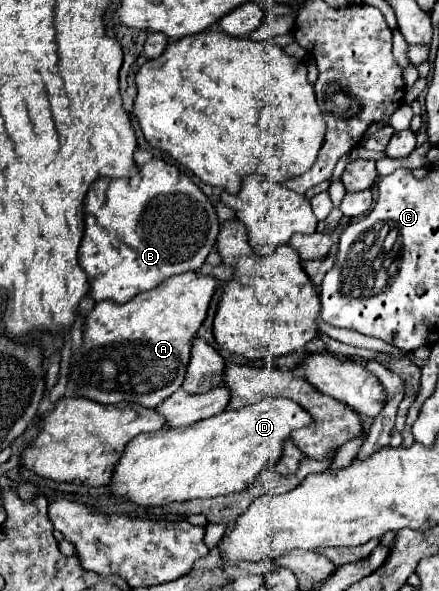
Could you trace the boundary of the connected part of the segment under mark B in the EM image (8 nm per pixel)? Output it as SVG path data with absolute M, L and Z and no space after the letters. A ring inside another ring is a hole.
M153 158L139 166L139 174L133 178L101 178L85 198L85 236L79 248L79 266L87 272L91 284L89 296L95 302L113 300L121 304L139 292L155 288L173 274L199 270L215 246L217 234L219 218L215 206L185 172L165 160Z

